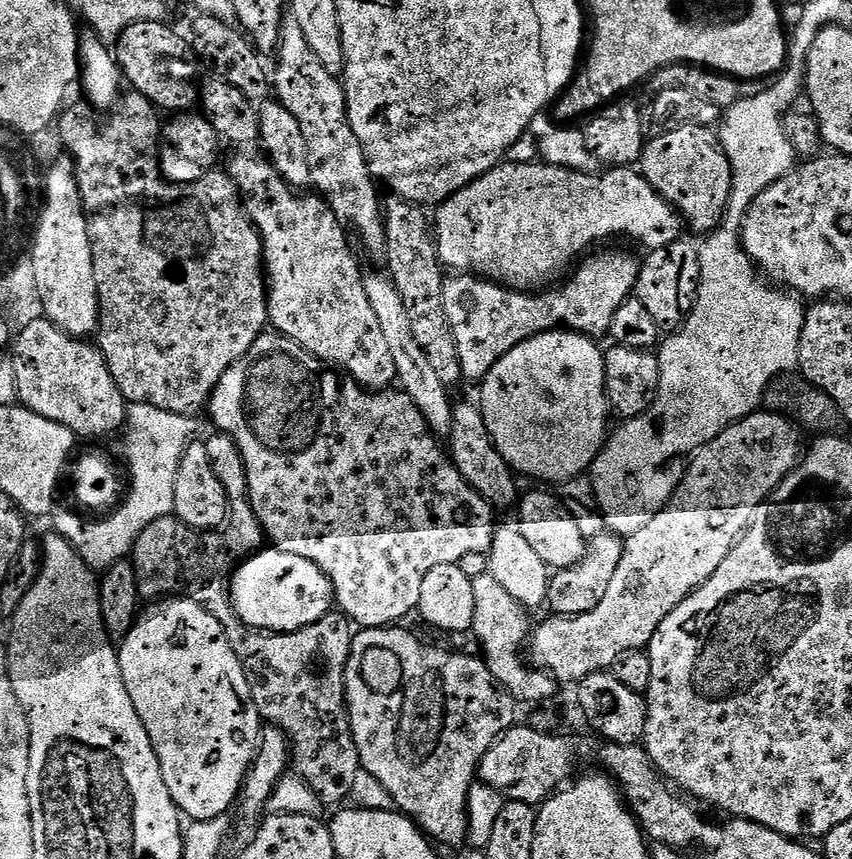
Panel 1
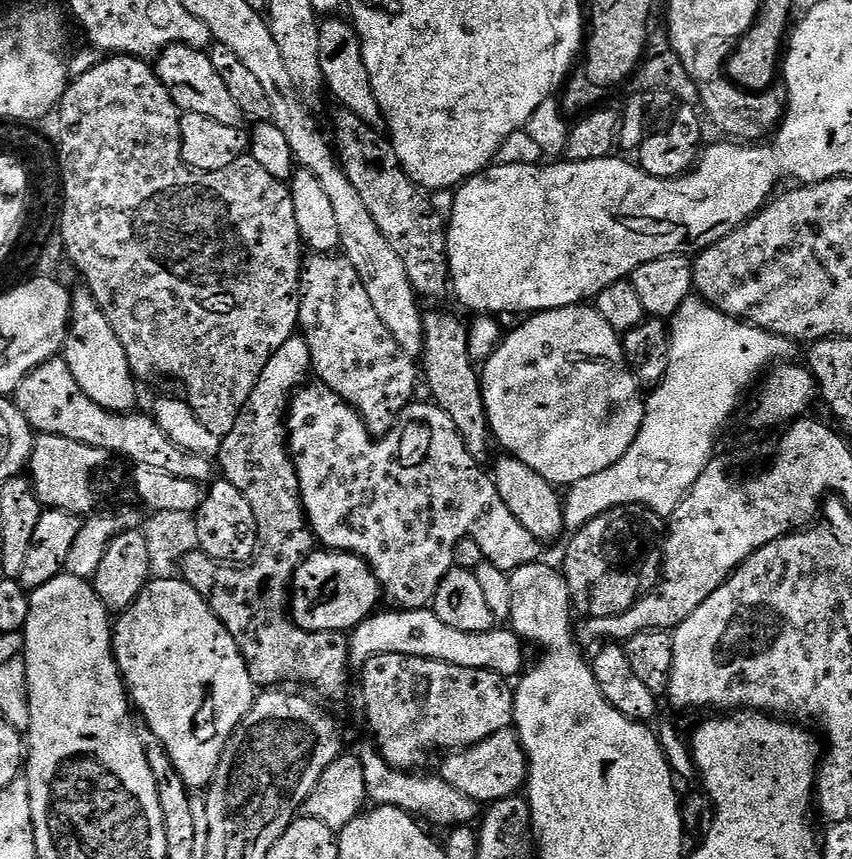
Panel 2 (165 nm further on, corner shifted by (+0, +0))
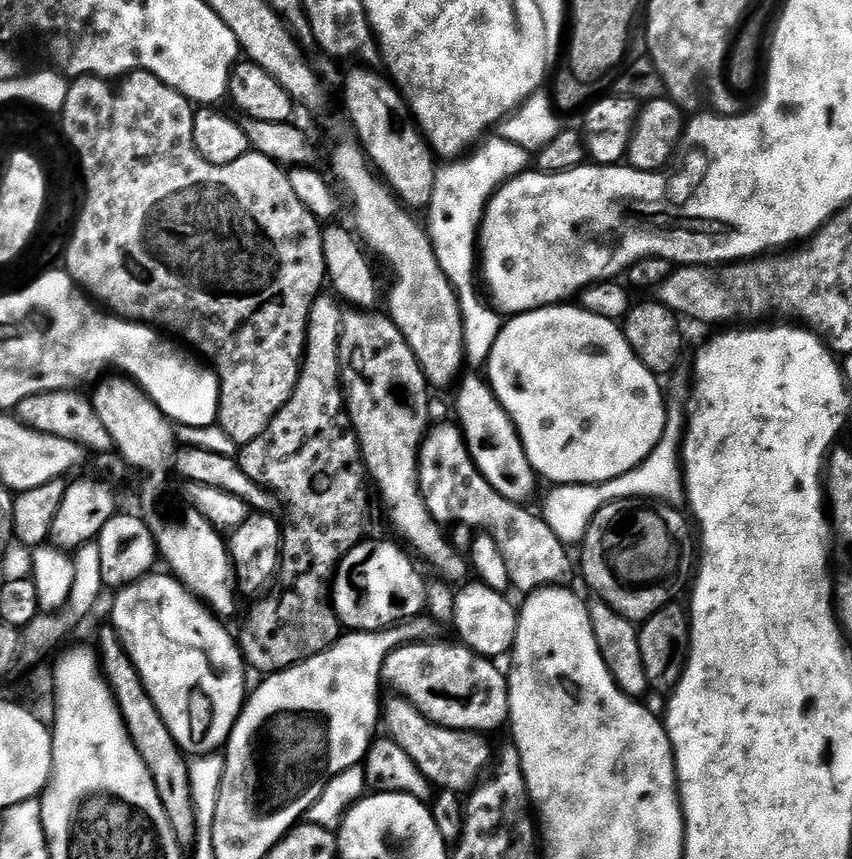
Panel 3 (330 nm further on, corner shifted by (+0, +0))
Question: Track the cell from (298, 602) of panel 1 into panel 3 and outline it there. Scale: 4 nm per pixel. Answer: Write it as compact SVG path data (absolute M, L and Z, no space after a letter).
M368 538L342 558L332 582L332 605L345 629L381 632L383 628L395 628L407 620L415 620L423 613L420 611L428 600L428 588L412 565L413 557L396 544Z

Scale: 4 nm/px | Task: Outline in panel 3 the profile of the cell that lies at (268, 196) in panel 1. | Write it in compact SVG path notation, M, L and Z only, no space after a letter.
M345 311L344 334L340 337L340 378L344 385L348 416L352 420L352 428L356 431L360 443L360 453L364 456L364 467L368 469L375 491L376 488L380 491L380 500L388 511L389 522L396 527L397 534L401 536L399 539L417 557L420 555L446 583L460 586L469 579L469 561L451 544L445 529L430 514L424 496L420 493L420 445L423 444L430 428L430 423L428 424L430 385L418 366L418 358L414 358L414 350L410 350L398 326L387 315L374 315L376 314L371 314L369 311Z

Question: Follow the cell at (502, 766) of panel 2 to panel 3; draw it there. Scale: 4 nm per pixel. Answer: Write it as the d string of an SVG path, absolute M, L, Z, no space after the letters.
M403 698L391 699L385 699L382 704L383 731L410 756L429 785L445 792L467 793L481 779L490 764L490 756L488 760L488 752L484 749L485 737L479 732L443 728L433 720L427 720L410 701Z

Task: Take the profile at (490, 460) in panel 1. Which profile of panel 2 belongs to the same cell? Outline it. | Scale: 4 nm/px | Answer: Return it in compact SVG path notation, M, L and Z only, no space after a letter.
M424 312L424 354L422 357L422 380L428 383L428 388L432 391L431 399L445 414L454 422L466 450L477 462L484 462L488 456L488 451L494 448L494 437L492 427L488 424L488 415L484 405L484 385L481 373L477 365L470 358L468 349L468 329L465 321L460 321L458 317L451 316L448 312Z

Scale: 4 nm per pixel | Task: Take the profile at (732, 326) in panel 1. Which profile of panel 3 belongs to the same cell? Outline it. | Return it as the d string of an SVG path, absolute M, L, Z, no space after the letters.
M669 430L654 446L640 467L622 474L605 484L562 484L549 487L548 497L544 500L542 515L550 530L558 534L558 538L566 546L576 546L583 541L590 522L594 522L594 514L602 510L602 506L612 504L616 500L634 500L643 498L654 500L664 506L680 506L685 503L684 475L680 463L681 437Z

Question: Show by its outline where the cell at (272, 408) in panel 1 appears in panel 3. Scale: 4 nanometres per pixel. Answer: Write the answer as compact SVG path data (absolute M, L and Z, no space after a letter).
M455 423L440 424L431 429L425 435L423 444L420 445L420 493L424 496L426 506L430 514L442 526L453 526L465 524L472 529L487 533L494 542L498 544L498 550L502 552L506 568L509 570L509 582L513 589L520 591L520 594L537 592L540 588L560 586L571 572L574 572L574 560L568 557L569 549L550 530L550 526L544 520L543 515L531 512L524 508L523 503L515 500L502 498L490 482L486 482L484 475L478 470L478 466L472 461L470 450L464 441L464 434Z

